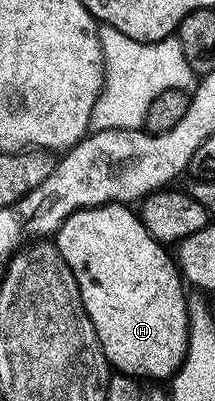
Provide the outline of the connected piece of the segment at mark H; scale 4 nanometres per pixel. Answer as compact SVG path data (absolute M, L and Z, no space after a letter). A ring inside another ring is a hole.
M110 203L80 210L70 215L63 222L60 229L55 233L54 243L60 250L61 256L68 262L68 266L80 286L81 300L84 302L86 313L92 318L93 328L96 330L97 338L101 344L101 349L104 350L107 363L121 375L135 377L142 382L145 382L145 380L154 380L150 382L162 382L158 380L169 381L174 373L178 371L178 367L184 362L186 351L188 350L190 310L188 307L188 295L186 296L185 292L187 289L184 287L182 273L178 270L175 257L171 253L170 256L166 253L169 252L167 245L162 244L156 238L152 238L152 234L148 234L148 230L144 227L141 217L131 210L132 208L125 203Z

